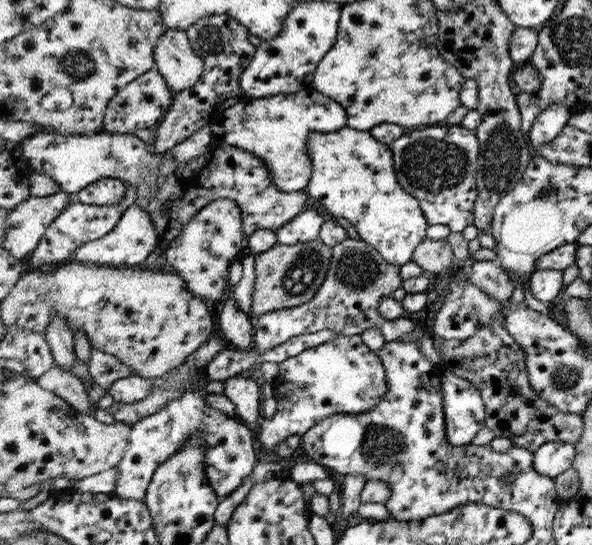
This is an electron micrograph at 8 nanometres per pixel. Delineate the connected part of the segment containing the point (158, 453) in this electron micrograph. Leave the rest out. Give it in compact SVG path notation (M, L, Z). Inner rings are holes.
M186 392L177 400L167 404L161 412L146 417L133 426L130 450L124 460L118 465L120 480L113 493L117 499L137 499L147 503L147 495L153 476L167 460L170 460L187 443L189 437L203 439L206 449L206 476L210 485L216 491L217 497L227 498L253 471L257 463L253 452L253 435L237 417L211 409L205 405L205 400L199 394Z

